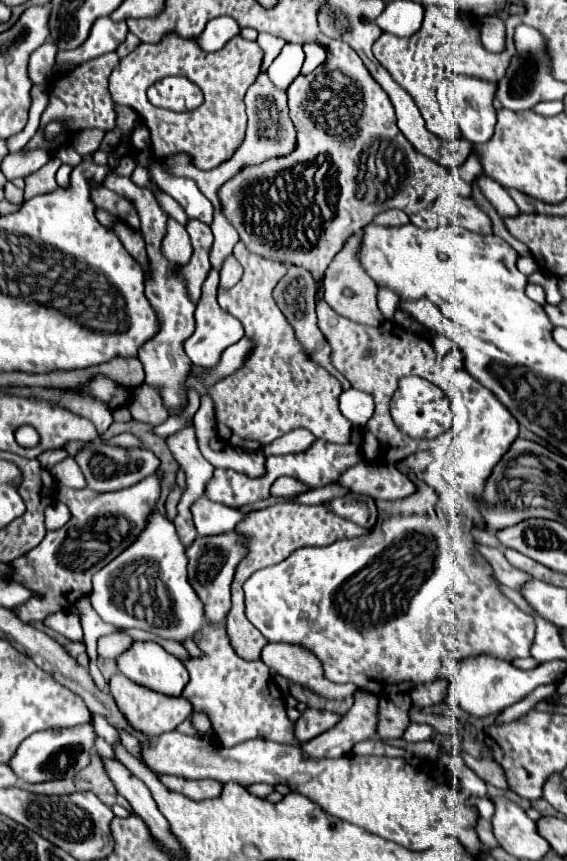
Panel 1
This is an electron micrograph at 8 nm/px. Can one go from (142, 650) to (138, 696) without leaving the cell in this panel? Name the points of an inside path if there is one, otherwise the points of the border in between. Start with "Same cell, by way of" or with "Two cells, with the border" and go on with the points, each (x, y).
Two cells, with the border (118, 672), (126, 675), (137, 685), (148, 687), (158, 694), (168, 695), (170, 698), (181, 696)

